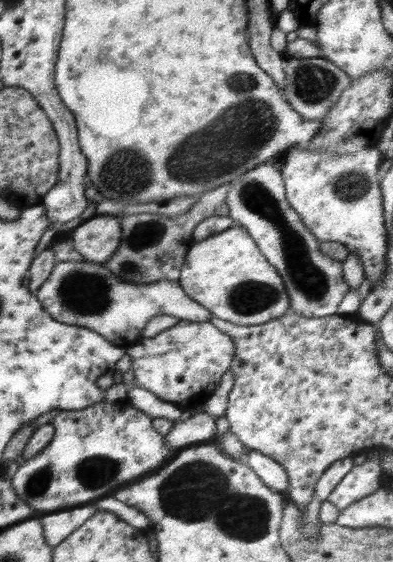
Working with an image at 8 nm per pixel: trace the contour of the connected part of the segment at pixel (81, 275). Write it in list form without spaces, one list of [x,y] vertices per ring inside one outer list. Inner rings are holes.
[[[87,260],[58,262],[36,296],[43,310],[57,322],[86,326],[103,335],[113,346],[124,349],[141,341],[145,325],[153,317],[167,315],[183,321],[205,322],[211,316],[210,310],[187,296],[178,281],[128,283],[114,277],[105,264]]]

